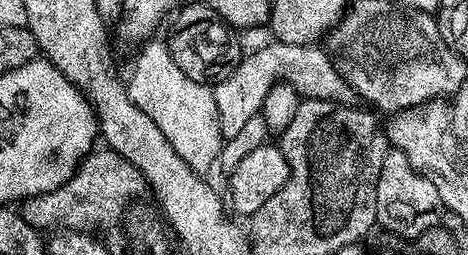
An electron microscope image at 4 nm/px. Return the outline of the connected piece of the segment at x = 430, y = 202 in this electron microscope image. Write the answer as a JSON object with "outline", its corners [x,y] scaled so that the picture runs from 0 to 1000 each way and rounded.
{"outline":[[[833,576],[818,620],[818,651],[810,663],[806,718],[806,878],[848,925],[880,933],[904,918],[904,902],[936,890],[942,839],[953,827],[951,800],[938,776],[938,745],[929,745],[925,718],[870,635],[870,604],[850,580]]]}

